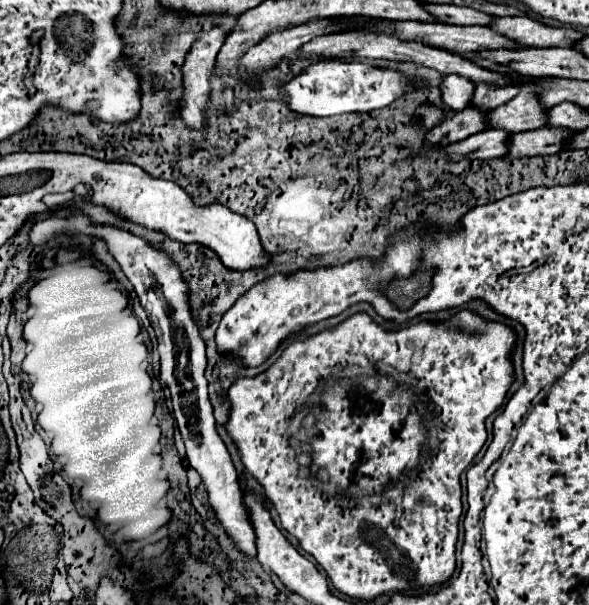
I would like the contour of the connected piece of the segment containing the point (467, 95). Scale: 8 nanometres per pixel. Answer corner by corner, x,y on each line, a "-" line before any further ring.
447,76
443,82
441,82
441,98
443,102
453,108
453,110
463,110
469,106
469,100
473,96
473,82
463,78
463,76

